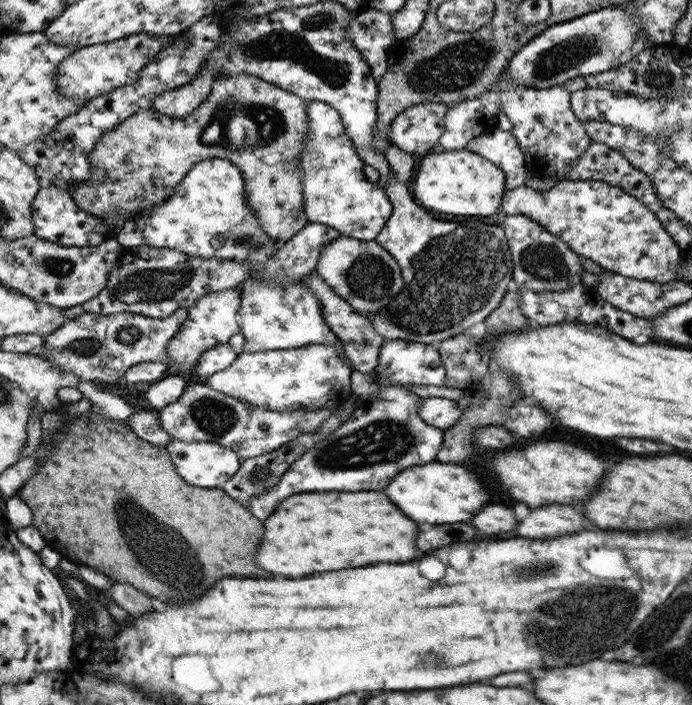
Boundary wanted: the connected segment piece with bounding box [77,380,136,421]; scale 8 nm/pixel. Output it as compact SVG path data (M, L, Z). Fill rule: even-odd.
M81 380L78 383L77 389L80 390L84 397L90 400L92 404L91 411L94 414L99 414L99 416L104 418L125 421L129 416L136 413L134 408L120 396L96 390L94 383L90 380Z

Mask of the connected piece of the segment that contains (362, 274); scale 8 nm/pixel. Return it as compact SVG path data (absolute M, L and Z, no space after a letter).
M342 234L320 253L315 271L337 295L341 295L365 316L386 308L403 289L401 266L375 240L362 241Z

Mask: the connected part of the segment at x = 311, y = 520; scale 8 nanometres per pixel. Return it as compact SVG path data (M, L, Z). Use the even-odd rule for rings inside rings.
M316 492L316 494L294 494L286 498L272 518L266 520L268 534L256 554L256 562L272 574L286 578L306 578L316 572L360 568L376 562L410 562L416 554L418 526L406 518L384 492Z

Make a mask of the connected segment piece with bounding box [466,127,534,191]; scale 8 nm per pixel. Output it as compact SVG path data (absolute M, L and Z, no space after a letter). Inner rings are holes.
M491 127L486 134L468 142L466 150L486 158L504 171L506 191L528 185L534 173L511 132Z

